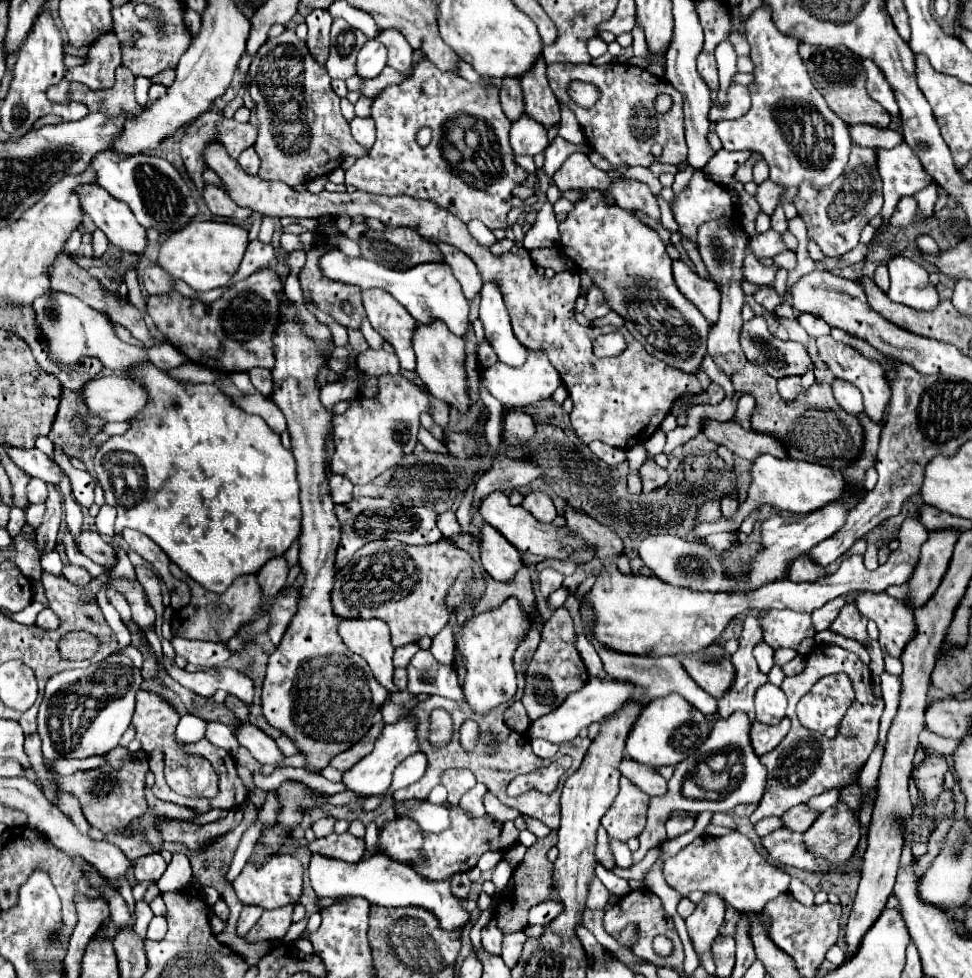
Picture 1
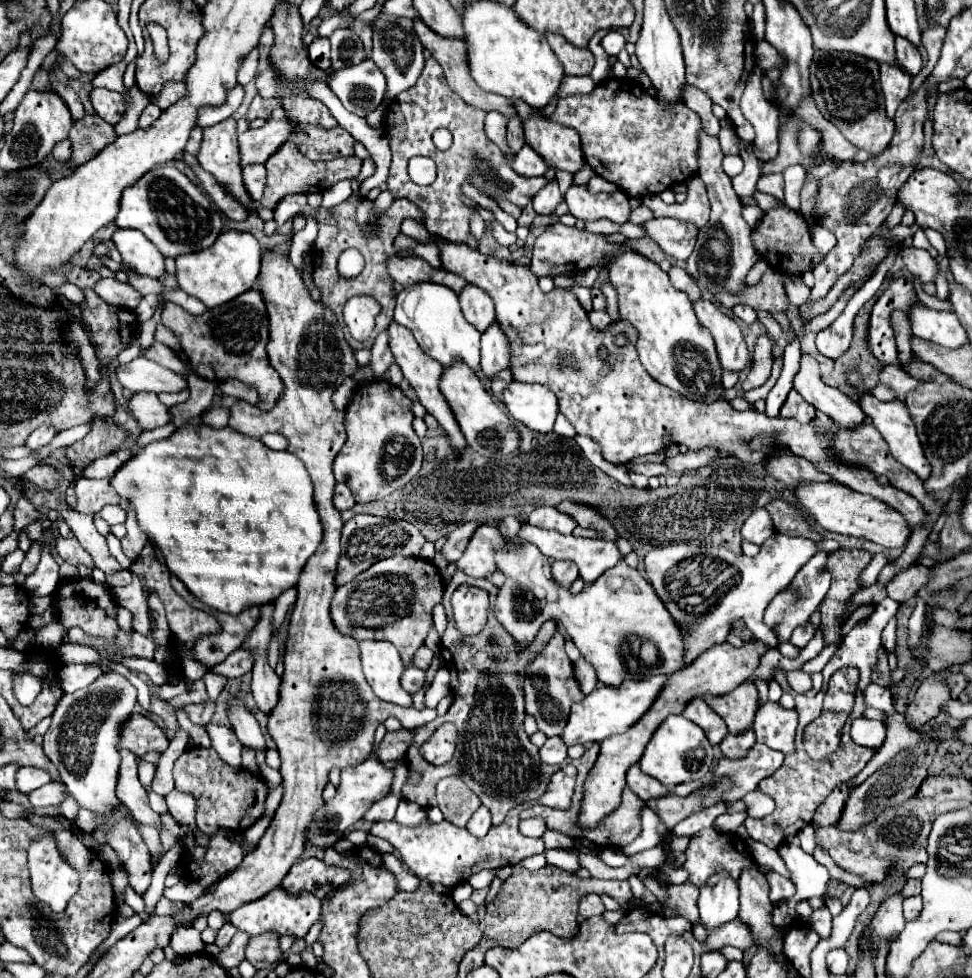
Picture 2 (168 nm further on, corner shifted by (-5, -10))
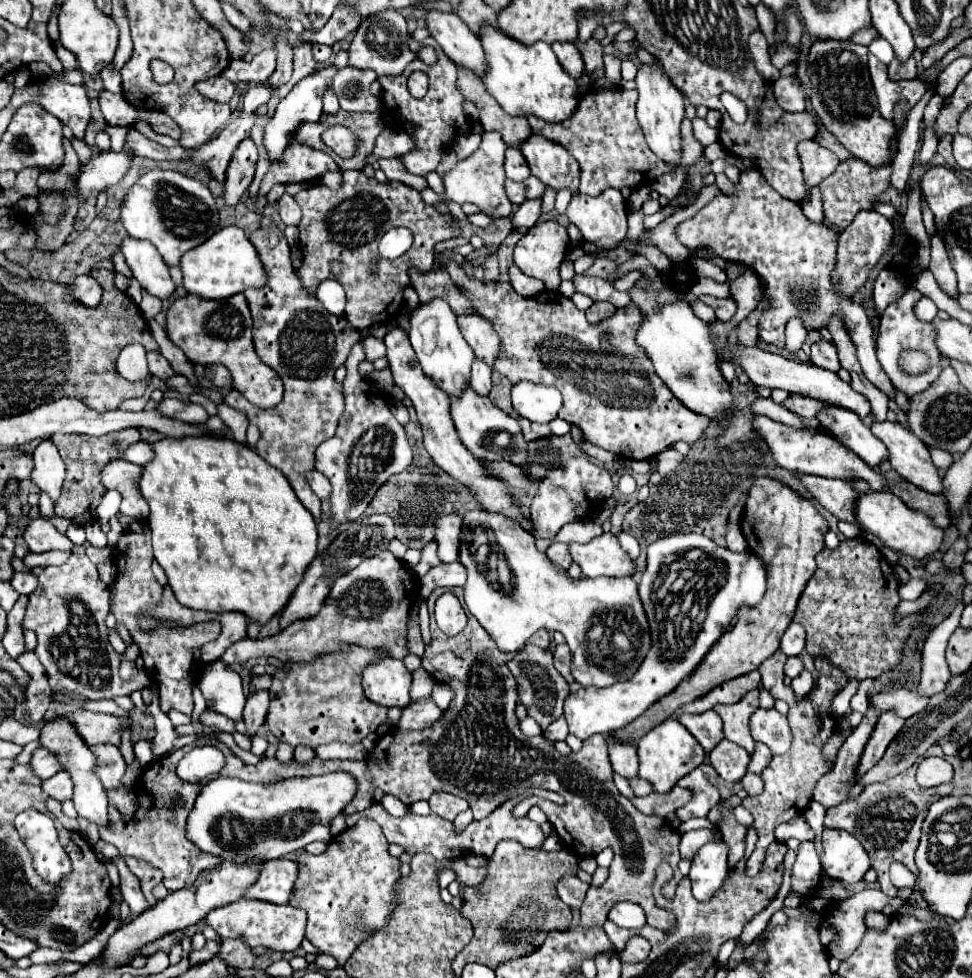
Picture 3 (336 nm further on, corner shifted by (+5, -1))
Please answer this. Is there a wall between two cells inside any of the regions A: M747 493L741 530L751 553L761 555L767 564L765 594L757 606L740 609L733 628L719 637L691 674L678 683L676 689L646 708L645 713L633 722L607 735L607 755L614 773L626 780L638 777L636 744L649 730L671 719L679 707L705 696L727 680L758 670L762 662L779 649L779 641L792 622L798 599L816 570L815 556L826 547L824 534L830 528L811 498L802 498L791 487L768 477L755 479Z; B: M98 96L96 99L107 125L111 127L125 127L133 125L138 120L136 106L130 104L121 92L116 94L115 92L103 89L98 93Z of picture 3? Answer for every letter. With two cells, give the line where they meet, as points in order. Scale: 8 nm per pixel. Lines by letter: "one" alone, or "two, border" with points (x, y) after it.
A: two, border (607, 739), (611, 738), (635, 745)
B: one

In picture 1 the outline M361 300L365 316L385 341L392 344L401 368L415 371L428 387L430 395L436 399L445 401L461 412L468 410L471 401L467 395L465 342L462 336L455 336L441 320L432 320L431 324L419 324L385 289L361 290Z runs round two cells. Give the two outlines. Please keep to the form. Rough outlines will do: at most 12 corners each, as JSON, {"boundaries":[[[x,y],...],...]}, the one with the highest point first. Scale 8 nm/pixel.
{"boundaries":[[[385,289],[361,290],[365,316],[415,371],[417,321]],[[416,322],[415,373],[430,395],[468,410],[465,342]]]}

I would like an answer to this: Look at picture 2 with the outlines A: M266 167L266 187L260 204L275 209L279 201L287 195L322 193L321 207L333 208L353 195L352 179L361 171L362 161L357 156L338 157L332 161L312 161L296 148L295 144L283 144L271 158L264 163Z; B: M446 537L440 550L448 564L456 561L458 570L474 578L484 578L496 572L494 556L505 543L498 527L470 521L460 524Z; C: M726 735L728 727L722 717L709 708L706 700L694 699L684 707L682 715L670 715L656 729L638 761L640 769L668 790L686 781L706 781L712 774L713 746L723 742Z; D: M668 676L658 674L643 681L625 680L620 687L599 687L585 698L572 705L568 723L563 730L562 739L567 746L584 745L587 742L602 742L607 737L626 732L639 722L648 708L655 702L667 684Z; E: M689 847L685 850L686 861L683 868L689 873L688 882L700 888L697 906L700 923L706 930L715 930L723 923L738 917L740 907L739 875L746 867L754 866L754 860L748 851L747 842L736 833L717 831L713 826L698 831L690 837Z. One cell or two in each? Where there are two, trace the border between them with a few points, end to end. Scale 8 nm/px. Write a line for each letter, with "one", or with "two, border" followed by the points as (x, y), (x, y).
A: two, border (351, 180), (345, 178), (335, 182), (322, 193)
B: two, border (480, 524), (466, 542), (466, 547), (457, 561)
C: two, border (681, 715), (694, 722), (702, 730), (707, 741), (712, 746)
D: one
E: two, border (737, 880), (733, 879), (724, 869), (714, 873), (700, 888)

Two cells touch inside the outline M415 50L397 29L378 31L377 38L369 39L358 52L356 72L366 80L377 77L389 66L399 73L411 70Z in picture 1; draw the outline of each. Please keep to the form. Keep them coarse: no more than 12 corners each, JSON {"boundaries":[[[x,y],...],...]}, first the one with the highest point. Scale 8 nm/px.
{"boundaries":[[[397,29],[378,31],[387,66],[411,70],[415,50]],[[369,39],[358,52],[356,72],[366,80],[387,66],[387,47]]]}

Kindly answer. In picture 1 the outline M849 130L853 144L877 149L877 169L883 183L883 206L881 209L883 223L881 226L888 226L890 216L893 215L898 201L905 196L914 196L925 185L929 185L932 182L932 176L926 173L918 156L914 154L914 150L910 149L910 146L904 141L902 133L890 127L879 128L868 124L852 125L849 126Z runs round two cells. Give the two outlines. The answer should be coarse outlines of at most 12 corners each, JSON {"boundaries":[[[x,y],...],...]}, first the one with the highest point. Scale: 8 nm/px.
{"boundaries":[[[849,126],[853,144],[890,149],[905,142],[890,127]],[[906,142],[878,148],[883,223],[932,182]]]}

